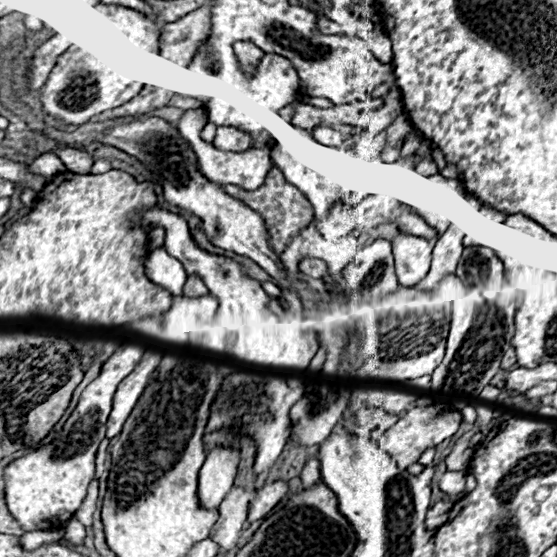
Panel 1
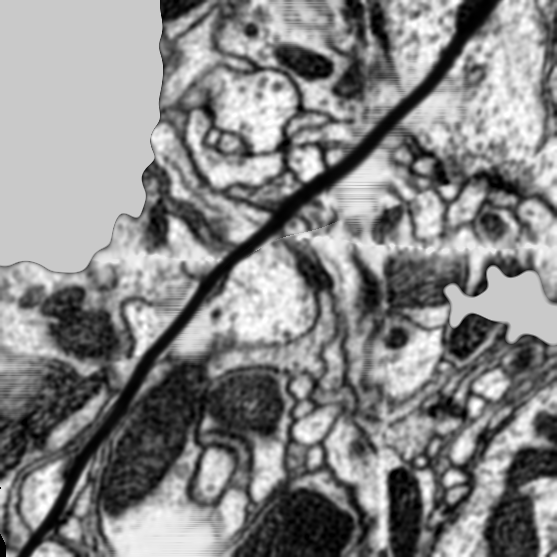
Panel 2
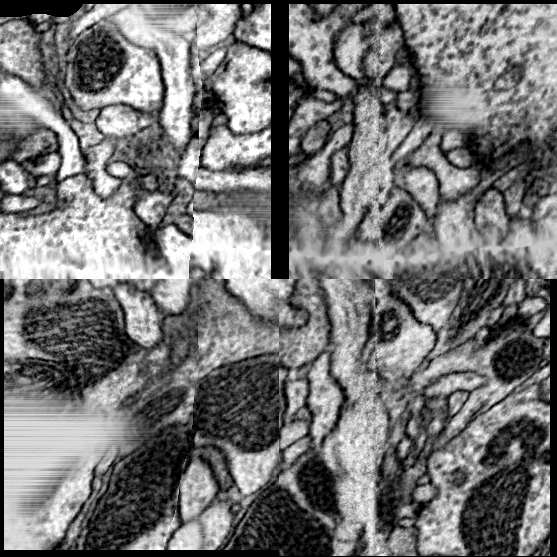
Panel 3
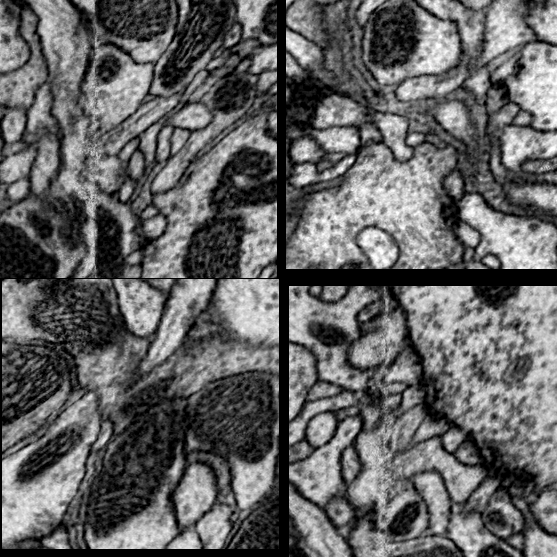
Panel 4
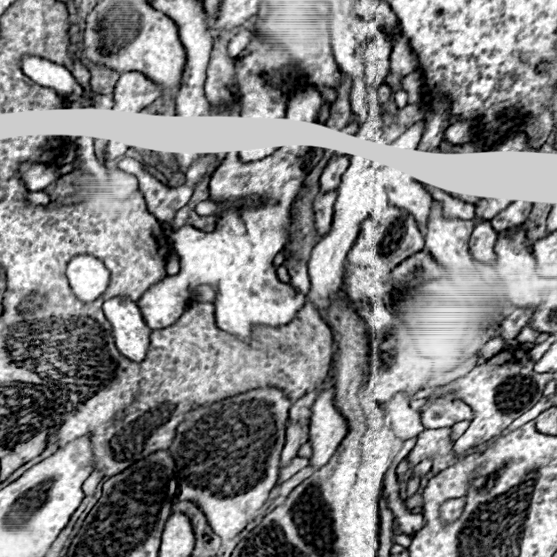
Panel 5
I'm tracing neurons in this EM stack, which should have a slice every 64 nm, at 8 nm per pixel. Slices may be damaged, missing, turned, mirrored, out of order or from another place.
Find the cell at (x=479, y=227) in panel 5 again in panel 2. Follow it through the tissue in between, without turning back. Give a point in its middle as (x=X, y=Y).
(x=500, y=226)

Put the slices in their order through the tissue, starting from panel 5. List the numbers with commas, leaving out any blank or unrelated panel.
5, 3, 4, 2, 1

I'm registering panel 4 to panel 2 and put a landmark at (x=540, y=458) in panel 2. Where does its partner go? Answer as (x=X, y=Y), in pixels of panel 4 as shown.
(x=245, y=189)

